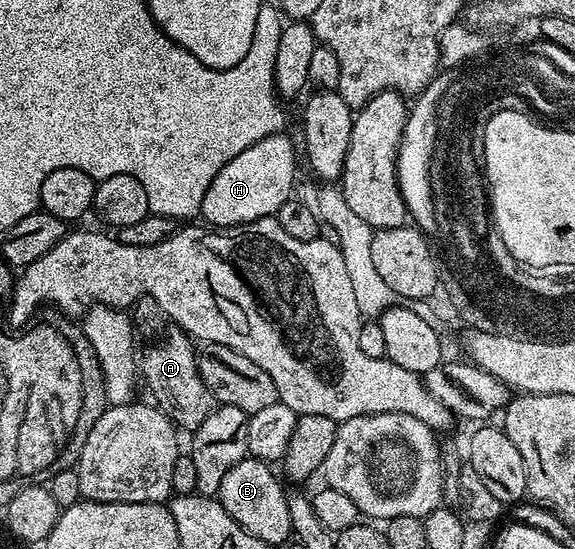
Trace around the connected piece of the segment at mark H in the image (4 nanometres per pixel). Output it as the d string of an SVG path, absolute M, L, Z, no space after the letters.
M286 134L266 136L260 142L240 150L240 154L236 154L236 158L232 158L232 162L224 165L220 174L216 174L216 178L212 178L212 186L208 186L208 194L204 194L201 219L206 219L205 223L215 229L229 230L250 224L253 220L259 220L265 216L274 216L280 210L280 206L284 206L284 202L291 199L293 192L290 191L294 188L294 175L298 172L298 160L300 164L299 153L298 156L294 153L294 144L286 137Z

